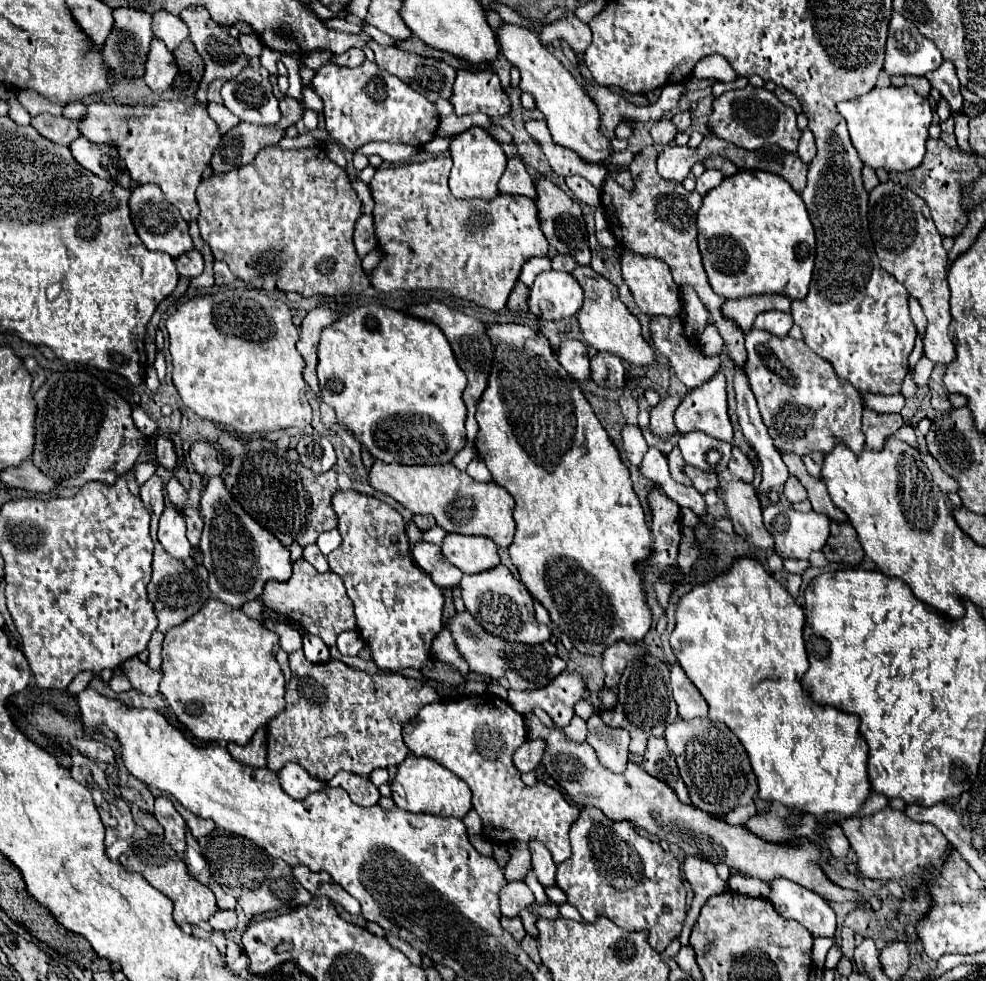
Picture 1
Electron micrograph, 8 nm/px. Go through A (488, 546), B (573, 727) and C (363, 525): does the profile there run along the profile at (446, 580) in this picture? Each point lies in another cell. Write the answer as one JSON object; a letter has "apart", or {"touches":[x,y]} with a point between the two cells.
{"A":{"touches":[449,561]},"B":"apart","C":{"touches":[427,574]}}

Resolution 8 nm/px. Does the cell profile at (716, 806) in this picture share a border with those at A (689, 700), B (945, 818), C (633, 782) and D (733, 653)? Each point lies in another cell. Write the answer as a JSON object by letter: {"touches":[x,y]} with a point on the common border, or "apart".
{"A":{"touches":[691,719]},"B":"apart","C":{"touches":[701,809]},"D":{"touches":[741,744]}}

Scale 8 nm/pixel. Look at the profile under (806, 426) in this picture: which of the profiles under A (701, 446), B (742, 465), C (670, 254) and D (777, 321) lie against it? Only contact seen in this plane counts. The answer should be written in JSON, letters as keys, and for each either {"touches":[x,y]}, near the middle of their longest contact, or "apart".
{"A":"apart","B":"apart","C":{"touches":[745,349]},"D":{"touches":[770,332]}}

